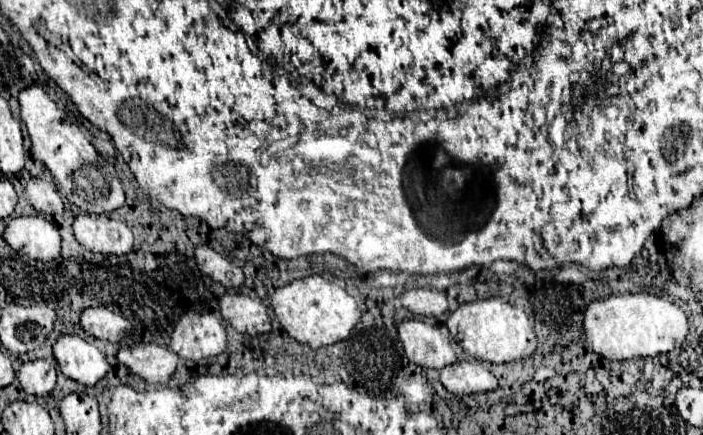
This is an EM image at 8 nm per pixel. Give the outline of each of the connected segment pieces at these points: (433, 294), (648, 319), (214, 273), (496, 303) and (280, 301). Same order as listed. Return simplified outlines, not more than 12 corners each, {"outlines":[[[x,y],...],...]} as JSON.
{"outlines":[[[411,289],[401,295],[413,315],[441,317],[447,297],[437,289]],[[655,295],[587,305],[589,349],[609,361],[681,347],[687,317]],[[207,245],[195,249],[205,275],[239,287],[243,271]],[[501,299],[463,303],[459,345],[479,361],[531,357],[533,321]],[[321,275],[279,287],[281,327],[311,349],[347,339],[355,299]]]}

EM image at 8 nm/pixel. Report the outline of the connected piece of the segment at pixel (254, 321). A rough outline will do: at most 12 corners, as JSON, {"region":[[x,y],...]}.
{"region":[[227,293],[219,307],[239,333],[271,331],[267,307],[249,295]]}

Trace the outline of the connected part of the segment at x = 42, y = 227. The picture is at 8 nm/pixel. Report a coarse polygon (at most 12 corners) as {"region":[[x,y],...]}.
{"region":[[15,217],[5,241],[37,261],[61,255],[61,237],[43,217]]}

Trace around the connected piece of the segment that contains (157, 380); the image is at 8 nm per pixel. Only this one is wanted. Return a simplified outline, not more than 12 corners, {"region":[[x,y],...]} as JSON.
{"region":[[157,343],[123,345],[117,361],[151,385],[167,385],[181,357]]}

